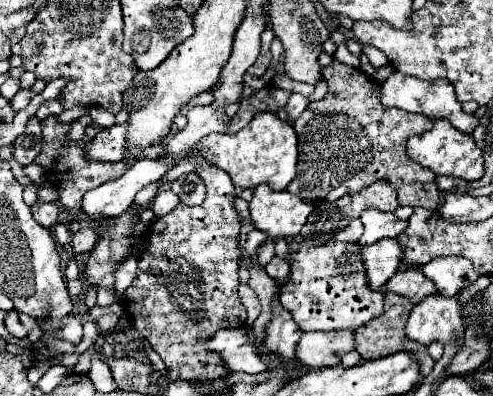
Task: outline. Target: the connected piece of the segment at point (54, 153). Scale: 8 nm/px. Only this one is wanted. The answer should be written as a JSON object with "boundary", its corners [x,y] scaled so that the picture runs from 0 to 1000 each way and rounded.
{"boundary":[[[95,295],[83,316],[87,316],[87,381],[83,381],[83,391],[71,407],[91,427],[95,462],[120,472],[120,482],[124,482],[120,513],[132,528],[140,528],[144,543],[168,543],[164,538],[164,503],[168,503],[172,482],[181,482],[189,472],[201,472],[201,467],[209,467],[209,462],[217,462],[225,452],[245,447],[258,432],[258,412],[254,407],[205,412],[205,407],[176,402],[172,396],[172,376],[181,366],[181,356],[168,361],[168,356],[136,351],[136,331],[140,331],[144,316],[120,311],[116,295]]]}

